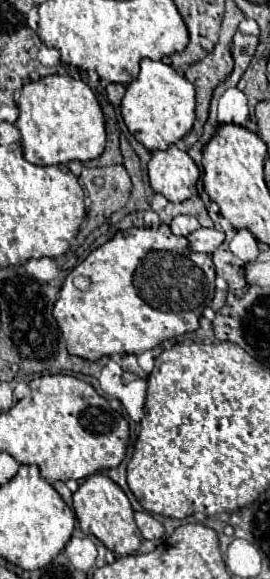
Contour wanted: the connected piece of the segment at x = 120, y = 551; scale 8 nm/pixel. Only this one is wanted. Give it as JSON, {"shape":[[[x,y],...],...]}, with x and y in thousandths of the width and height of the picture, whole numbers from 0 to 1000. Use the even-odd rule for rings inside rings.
{"shape":[[[337,819],[270,853],[270,877],[293,898],[293,908],[315,922],[359,926],[419,957],[470,960],[500,957],[522,940],[522,919],[493,898],[493,877],[463,850],[389,819]]]}

